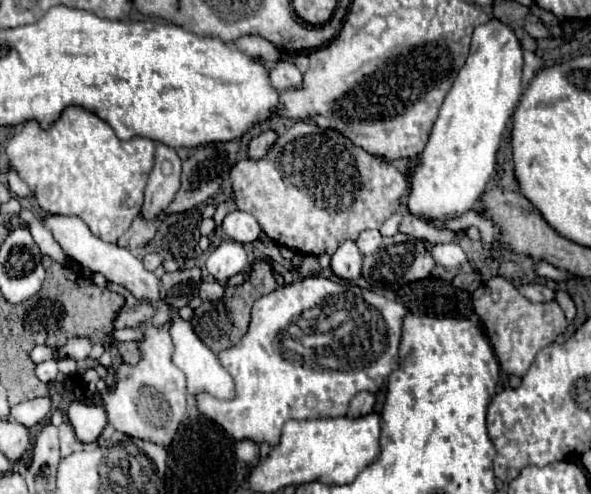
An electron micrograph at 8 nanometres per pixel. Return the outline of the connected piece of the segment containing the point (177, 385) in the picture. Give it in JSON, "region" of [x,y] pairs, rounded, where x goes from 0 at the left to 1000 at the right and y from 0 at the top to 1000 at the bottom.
{"region":[[[245,654],[235,666],[245,674],[245,686],[235,694],[242,727],[228,743],[208,735],[198,747],[195,783],[174,808],[174,824],[181,832],[184,856],[198,872],[225,889],[242,889],[283,905],[296,885],[299,864],[313,840],[313,820],[316,820],[313,755],[289,735],[293,698],[283,662],[262,666],[252,654]]]}

